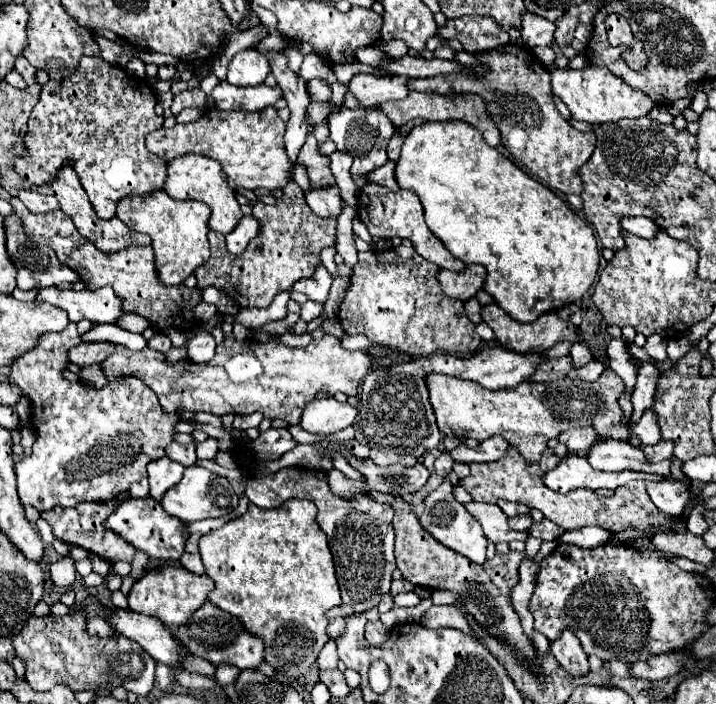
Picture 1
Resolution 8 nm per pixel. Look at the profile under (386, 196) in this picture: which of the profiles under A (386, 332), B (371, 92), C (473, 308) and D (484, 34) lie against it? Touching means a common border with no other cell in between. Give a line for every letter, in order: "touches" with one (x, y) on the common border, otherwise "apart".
A: touches (420, 255)
B: apart
C: apart
D: apart

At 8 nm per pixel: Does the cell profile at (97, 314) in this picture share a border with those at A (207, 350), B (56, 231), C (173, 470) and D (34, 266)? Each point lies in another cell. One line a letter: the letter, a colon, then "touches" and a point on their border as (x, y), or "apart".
A: apart
B: touches (114, 292)
C: apart
D: touches (48, 286)

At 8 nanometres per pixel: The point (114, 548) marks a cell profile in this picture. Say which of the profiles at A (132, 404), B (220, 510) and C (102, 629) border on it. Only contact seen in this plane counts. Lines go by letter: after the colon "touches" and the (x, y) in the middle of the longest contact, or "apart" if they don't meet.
A: touches (84, 502)
B: apart
C: apart

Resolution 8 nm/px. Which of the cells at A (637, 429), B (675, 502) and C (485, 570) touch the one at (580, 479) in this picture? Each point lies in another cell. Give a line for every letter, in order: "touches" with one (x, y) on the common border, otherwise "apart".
A: apart
B: touches (654, 481)
C: apart

